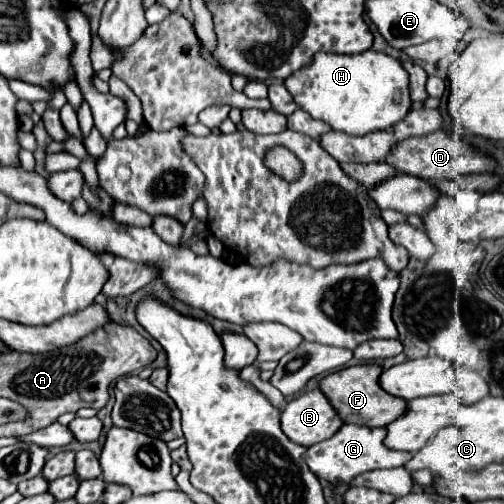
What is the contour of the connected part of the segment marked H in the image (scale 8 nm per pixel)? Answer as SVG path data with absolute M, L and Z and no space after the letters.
M368 49L368 51L364 51L362 55L334 55L334 53L318 53L316 57L314 57L314 63L310 65L310 67L304 67L304 69L300 69L300 71L296 71L292 77L288 77L286 79L286 89L292 93L292 97L294 97L294 101L304 109L304 111L308 111L314 119L322 119L322 121L326 121L332 129L334 127L346 127L346 129L350 129L350 131L342 131L342 133L352 133L352 135L366 135L366 133L372 133L372 131L384 131L386 127L394 127L396 123L400 123L400 121L404 121L404 117L408 115L408 111L410 111L410 107L412 107L412 99L410 99L410 89L408 89L408 73L406 73L406 69L402 67L402 63L400 61L396 61L394 57L390 57L390 55L384 55L384 53L376 53L376 51L372 51L372 49Z

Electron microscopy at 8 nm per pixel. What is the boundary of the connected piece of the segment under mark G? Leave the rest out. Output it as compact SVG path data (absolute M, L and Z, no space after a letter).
M344 423L340 427L340 431L322 443L312 445L306 455L304 461L310 467L310 471L318 477L318 479L326 479L330 483L344 483L350 485L358 475L372 471L372 469L390 469L390 467L402 467L410 461L412 453L404 453L404 451L392 451L388 449L382 441L386 437L386 429L370 429L364 425L352 425L352 423Z

